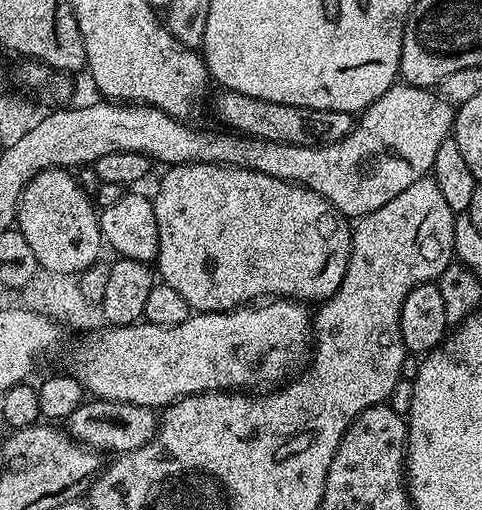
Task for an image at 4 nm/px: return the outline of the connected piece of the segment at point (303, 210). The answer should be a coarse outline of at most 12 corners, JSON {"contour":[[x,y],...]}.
{"contour":[[179,163],[155,271],[194,312],[324,301],[351,223],[319,193]]}

